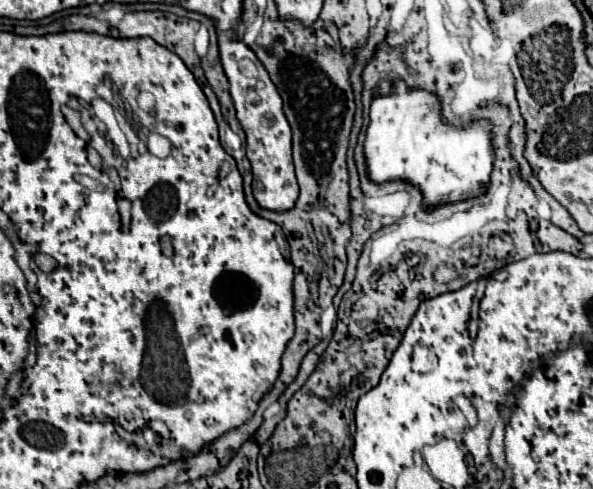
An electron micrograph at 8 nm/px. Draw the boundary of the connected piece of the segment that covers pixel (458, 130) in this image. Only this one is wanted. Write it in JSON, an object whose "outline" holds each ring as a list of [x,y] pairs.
{"outline":[[[404,80],[392,84],[388,94],[378,94],[372,98],[370,104],[370,124],[366,128],[364,140],[364,156],[366,156],[366,170],[368,180],[374,184],[390,182],[390,180],[404,180],[422,192],[422,206],[426,212],[462,198],[476,198],[486,194],[490,186],[490,172],[494,168],[494,146],[492,146],[492,124],[488,120],[472,120],[466,126],[444,124],[442,120],[442,104],[440,96],[410,88]]]}

